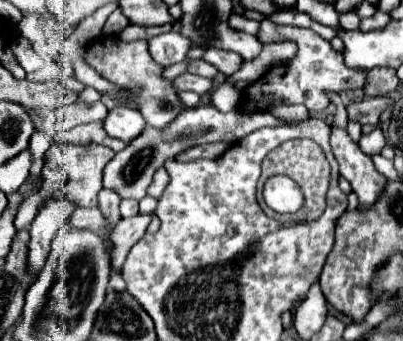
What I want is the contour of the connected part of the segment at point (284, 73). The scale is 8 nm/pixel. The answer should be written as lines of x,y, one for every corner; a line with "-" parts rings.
268,20
260,22
258,38
263,44
272,42
294,41
298,44
298,56
294,56
284,66
272,66
264,78
260,78
254,86
250,86
244,94
244,112
266,110
272,104
304,104
308,110
324,110
330,102
326,92
342,92
342,90
356,90
364,88
366,74
362,70
350,70
342,62
342,54
332,48
332,44
320,38
316,32
296,26
276,26

